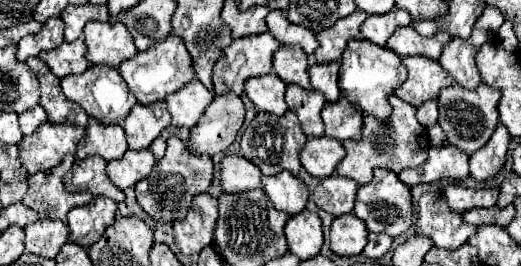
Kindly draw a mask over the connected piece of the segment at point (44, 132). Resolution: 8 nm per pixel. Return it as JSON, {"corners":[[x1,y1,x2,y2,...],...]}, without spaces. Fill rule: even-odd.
{"corners":[[45,122,45,124,41,124,41,128,37,128,35,134,25,136,21,140,21,144,17,144,19,146,19,160,29,170,29,174,47,172,47,170,59,166,67,154,73,156,77,150,77,142,79,142,79,136,77,136,77,128,73,124,49,124,49,122]]}

